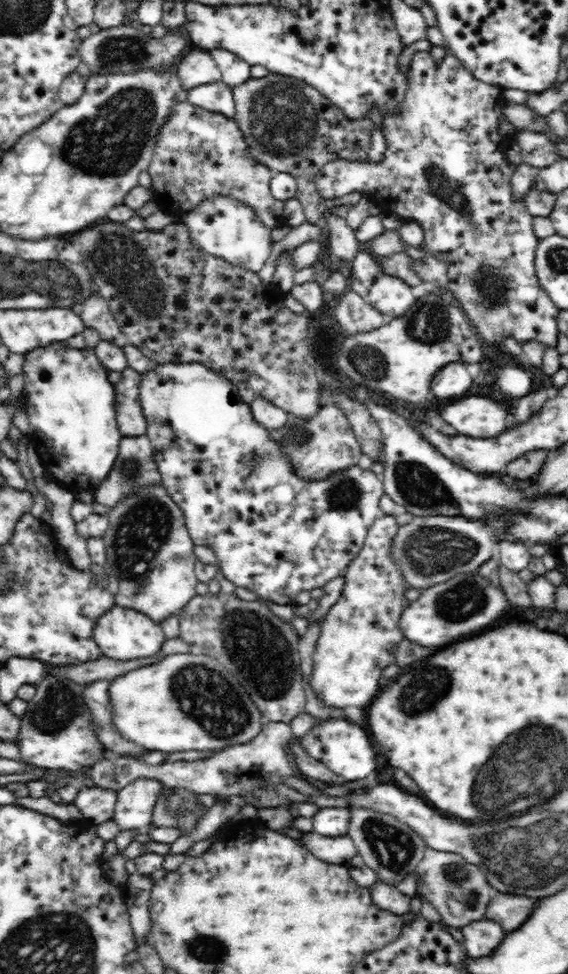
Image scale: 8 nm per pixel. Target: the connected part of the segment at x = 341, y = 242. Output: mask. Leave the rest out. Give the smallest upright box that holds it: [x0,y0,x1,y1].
[325,215,359,263]

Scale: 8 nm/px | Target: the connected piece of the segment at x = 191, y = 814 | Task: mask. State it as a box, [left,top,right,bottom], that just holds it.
[148,783,206,834]

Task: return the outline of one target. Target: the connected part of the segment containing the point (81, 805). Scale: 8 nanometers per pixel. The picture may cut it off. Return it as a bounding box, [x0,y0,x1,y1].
[72,784,117,825]

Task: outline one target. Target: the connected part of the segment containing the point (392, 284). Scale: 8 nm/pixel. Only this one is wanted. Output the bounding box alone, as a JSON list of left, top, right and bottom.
[365,272,416,318]

